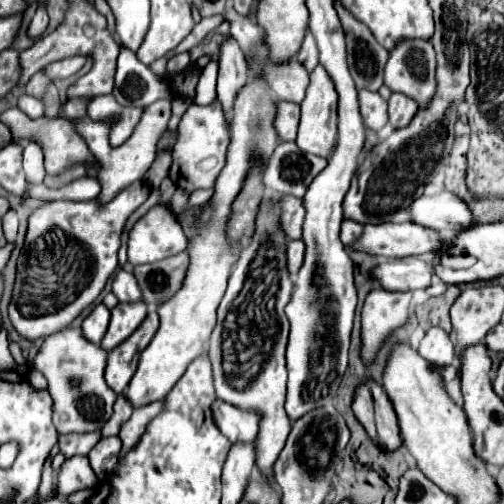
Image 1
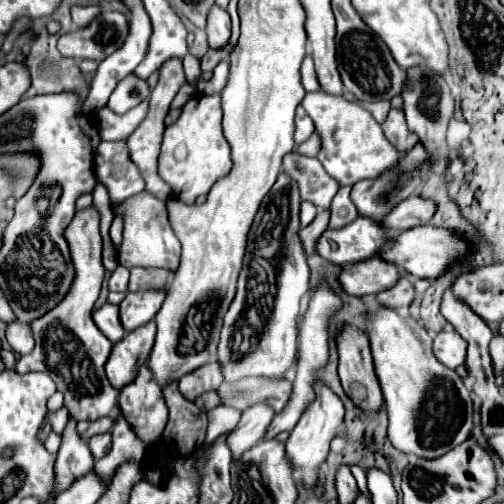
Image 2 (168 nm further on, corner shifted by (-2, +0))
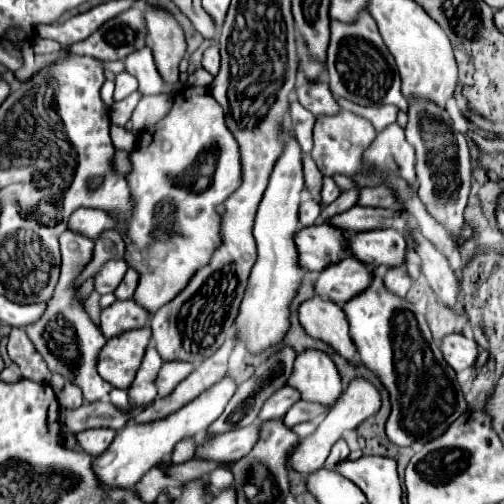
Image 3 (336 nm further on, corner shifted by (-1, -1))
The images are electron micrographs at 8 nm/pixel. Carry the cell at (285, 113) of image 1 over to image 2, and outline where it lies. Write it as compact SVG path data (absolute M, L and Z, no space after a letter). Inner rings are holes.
M300 105L296 109L296 131L294 131L294 141L296 143L302 143L308 139L308 135L312 135L314 131L314 123L312 119L308 119L308 113L304 111L304 107Z

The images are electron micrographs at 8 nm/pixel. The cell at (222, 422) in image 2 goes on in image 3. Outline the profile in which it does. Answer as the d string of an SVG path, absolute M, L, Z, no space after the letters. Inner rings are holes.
M225 376L219 380L219 384L207 388L207 392L201 392L195 400L191 400L191 404L185 404L163 420L153 420L151 424L139 424L131 420L121 432L117 432L113 444L101 456L93 458L93 470L99 476L101 484L105 488L133 488L153 466L173 454L177 442L205 434L207 428L223 414L227 402L235 394L235 388L235 380L231 376Z

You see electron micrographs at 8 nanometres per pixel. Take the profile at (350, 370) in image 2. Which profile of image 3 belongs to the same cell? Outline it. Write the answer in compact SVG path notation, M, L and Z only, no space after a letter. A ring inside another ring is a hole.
M313 296L311 300L305 300L297 312L307 334L331 344L343 358L347 358L351 364L357 364L357 348L349 336L347 318L341 306Z

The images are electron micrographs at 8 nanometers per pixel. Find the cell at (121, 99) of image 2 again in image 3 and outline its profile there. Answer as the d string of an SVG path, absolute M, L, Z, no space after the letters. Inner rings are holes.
M111 126L111 140L113 140L115 150L125 150L125 152L131 152L137 142L137 138L131 132L119 126Z

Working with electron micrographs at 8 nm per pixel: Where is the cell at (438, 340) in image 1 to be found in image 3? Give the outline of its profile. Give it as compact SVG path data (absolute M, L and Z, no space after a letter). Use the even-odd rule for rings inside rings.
M449 334L441 340L441 352L453 370L465 370L477 360L477 342L465 338L463 334Z

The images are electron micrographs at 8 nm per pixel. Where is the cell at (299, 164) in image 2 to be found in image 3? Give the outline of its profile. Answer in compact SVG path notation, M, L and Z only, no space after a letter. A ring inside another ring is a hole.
M325 178L325 182L323 182L323 192L321 192L321 196L323 196L323 206L327 206L327 204L331 204L337 196L341 194L341 188L331 180L331 178Z

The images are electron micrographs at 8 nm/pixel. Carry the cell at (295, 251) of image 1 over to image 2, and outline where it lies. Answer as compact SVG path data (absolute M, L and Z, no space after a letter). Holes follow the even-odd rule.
M320 211L316 215L316 219L308 227L300 229L300 241L304 241L304 253L306 255L312 255L314 253L316 239L324 233L326 225L328 225L328 211Z

